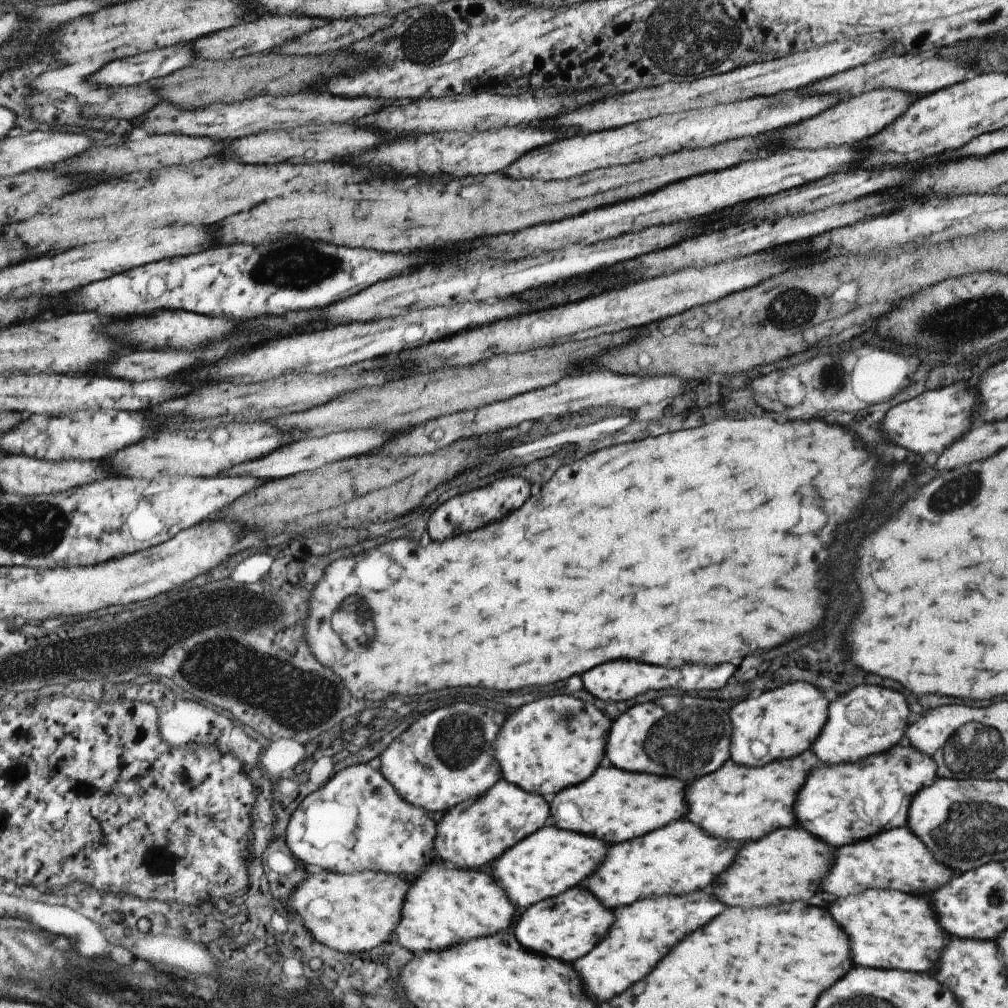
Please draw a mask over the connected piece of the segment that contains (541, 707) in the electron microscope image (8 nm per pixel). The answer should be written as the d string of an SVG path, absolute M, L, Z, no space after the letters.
M562 694L540 698L506 720L493 743L494 758L508 782L526 792L554 796L595 773L604 760L613 721L596 710L594 704L582 702L574 696Z

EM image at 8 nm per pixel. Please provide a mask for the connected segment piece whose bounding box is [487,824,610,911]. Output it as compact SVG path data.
M546 824L509 848L487 870L502 886L510 904L514 904L514 908L521 911L542 900L559 896L566 890L578 886L584 878L592 876L598 870L598 866L604 862L608 848L610 846L606 842L594 836L578 834Z

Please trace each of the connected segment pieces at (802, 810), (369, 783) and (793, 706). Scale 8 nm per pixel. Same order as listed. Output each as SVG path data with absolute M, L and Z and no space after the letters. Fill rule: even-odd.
M906 743L857 763L818 768L810 774L798 794L794 812L800 824L835 849L900 828L908 822L912 799L937 778L936 761Z
M368 763L339 770L318 790L312 791L291 814L285 842L296 860L304 865L313 864L338 874L363 871L381 871L392 874L419 874L437 861L434 839L437 823L422 807L406 802L386 777Z
M794 682L776 690L768 690L756 700L742 700L730 710L734 724L732 736L732 760L744 766L762 766L772 760L784 760L802 754L810 749L812 742L818 738L822 724L826 724L829 714L828 700L812 684Z

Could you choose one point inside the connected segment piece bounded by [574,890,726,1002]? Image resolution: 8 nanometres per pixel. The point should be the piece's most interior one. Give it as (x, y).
(643, 933)

